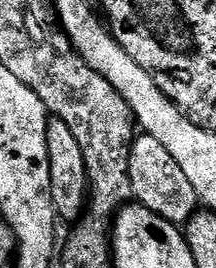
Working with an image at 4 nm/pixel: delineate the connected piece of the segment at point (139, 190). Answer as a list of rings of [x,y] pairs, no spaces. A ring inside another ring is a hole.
[[[141,133],[134,138],[129,172],[133,199],[141,206],[151,209],[151,213],[159,213],[159,217],[167,221],[184,225],[193,212],[198,210],[199,200],[195,189],[191,189],[191,181],[187,181],[187,176],[183,174],[183,169],[179,169],[175,157],[171,157],[171,153],[167,153],[167,149],[163,149],[155,137]]]

